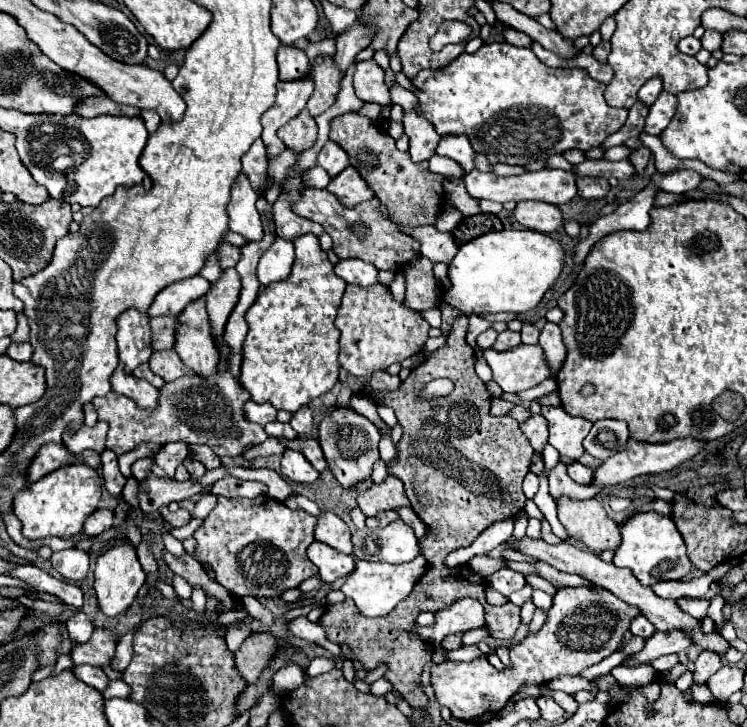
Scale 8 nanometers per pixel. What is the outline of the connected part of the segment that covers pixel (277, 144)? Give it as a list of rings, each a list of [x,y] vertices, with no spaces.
[[[317,55],[311,61],[311,71],[309,71],[307,77],[277,83],[277,101],[261,117],[261,125],[263,125],[261,139],[263,139],[265,147],[267,147],[269,157],[283,151],[285,145],[283,145],[283,141],[279,141],[277,129],[281,125],[285,125],[287,121],[291,121],[295,115],[299,115],[299,111],[307,105],[307,99],[309,99],[309,95],[313,93],[313,87],[315,87],[313,69],[319,65],[319,61],[323,63],[323,59],[327,59],[327,55]]]

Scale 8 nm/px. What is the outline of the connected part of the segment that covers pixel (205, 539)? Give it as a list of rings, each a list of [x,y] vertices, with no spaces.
[[[217,497],[215,509],[209,513],[209,517],[203,521],[203,525],[195,531],[195,553],[193,557],[201,563],[207,563],[213,571],[217,581],[231,589],[237,597],[271,597],[279,599],[287,589],[299,587],[305,579],[317,575],[315,565],[309,561],[305,549],[313,541],[313,529],[317,519],[301,509],[289,509],[285,503],[265,497],[255,499],[243,499],[243,497]]]

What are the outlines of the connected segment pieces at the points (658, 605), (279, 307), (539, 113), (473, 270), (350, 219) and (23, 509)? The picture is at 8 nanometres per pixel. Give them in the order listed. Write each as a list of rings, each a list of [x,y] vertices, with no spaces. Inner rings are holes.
[[[525,535],[523,539],[509,537],[507,543],[509,543],[511,549],[517,549],[517,551],[523,553],[523,555],[529,555],[529,557],[533,557],[533,559],[539,559],[539,561],[543,561],[543,563],[547,563],[547,565],[559,569],[559,571],[577,573],[577,575],[589,579],[591,583],[595,583],[595,585],[599,585],[599,587],[605,587],[607,591],[611,591],[613,595],[617,595],[617,597],[619,597],[621,601],[625,601],[627,605],[639,607],[641,613],[657,627],[657,631],[687,631],[687,633],[691,633],[691,639],[693,639],[693,645],[695,645],[695,647],[707,649],[707,651],[713,651],[713,653],[719,653],[719,655],[723,655],[723,653],[727,653],[727,651],[731,649],[731,645],[729,645],[717,631],[705,633],[703,627],[701,627],[701,621],[697,621],[695,617],[691,617],[689,613],[685,613],[685,611],[677,605],[677,601],[657,597],[657,595],[653,593],[651,587],[643,587],[643,585],[635,579],[635,575],[631,573],[631,569],[619,569],[619,567],[615,567],[613,563],[603,563],[603,561],[599,559],[599,555],[595,555],[595,553],[591,553],[591,551],[583,551],[583,549],[579,549],[579,547],[573,547],[573,545],[565,543],[565,541],[561,541],[559,545],[549,545],[549,543],[545,543],[543,539],[533,539],[533,537],[527,537],[527,535]]]
[[[303,235],[293,241],[295,245],[295,263],[293,271],[287,279],[267,285],[257,301],[249,307],[245,321],[249,325],[247,339],[243,343],[243,373],[241,385],[251,393],[255,403],[271,403],[275,409],[285,409],[295,413],[301,405],[321,397],[339,379],[339,329],[333,325],[337,311],[341,307],[341,299],[345,293],[345,281],[335,277],[333,265],[327,259],[327,253],[321,249],[319,239],[315,235]]]
[[[483,43],[475,53],[461,53],[445,69],[425,69],[413,79],[419,89],[419,115],[433,123],[441,135],[467,135],[477,153],[485,153],[491,163],[527,165],[545,161],[549,155],[561,155],[569,149],[589,151],[601,145],[611,133],[627,121],[627,109],[609,107],[603,91],[605,85],[591,79],[585,69],[553,69],[535,57],[531,49],[509,43]]]
[[[479,213],[467,217],[453,229],[455,241],[461,247],[455,259],[451,261],[449,279],[453,287],[451,291],[443,291],[441,299],[455,305],[467,315],[501,313],[501,311],[527,313],[541,303],[545,293],[555,285],[555,281],[563,273],[567,253],[557,239],[531,229],[521,231],[501,231],[501,229],[503,225],[499,217],[493,213]]]
[[[305,189],[299,203],[293,203],[293,211],[305,219],[317,221],[323,225],[325,233],[333,239],[333,251],[339,259],[357,257],[363,259],[377,269],[389,269],[389,271],[401,271],[407,263],[411,263],[415,257],[419,257],[421,243],[405,233],[401,233],[379,209],[381,201],[373,197],[371,201],[365,201],[357,207],[343,207],[333,193],[327,189]]]
[[[67,465],[39,479],[35,485],[31,485],[31,489],[23,489],[23,493],[15,497],[15,515],[23,523],[23,535],[27,539],[77,535],[85,519],[97,509],[101,487],[103,479],[87,465]]]

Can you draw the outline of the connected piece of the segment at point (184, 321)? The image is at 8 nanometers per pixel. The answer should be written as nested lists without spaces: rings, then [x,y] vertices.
[[[203,297],[187,305],[187,309],[183,309],[179,323],[181,325],[175,341],[177,355],[199,377],[205,377],[205,379],[213,377],[217,371],[219,357],[211,337],[211,327],[209,327]]]

